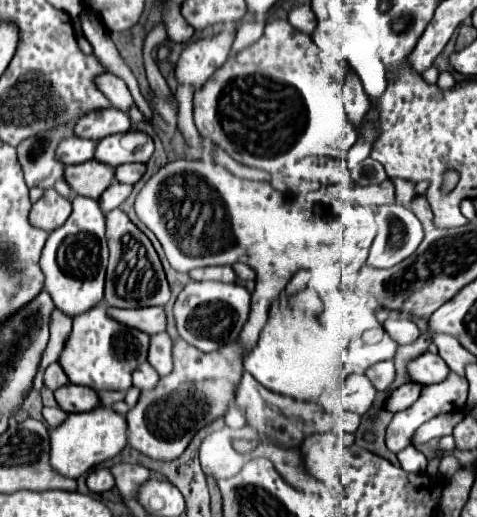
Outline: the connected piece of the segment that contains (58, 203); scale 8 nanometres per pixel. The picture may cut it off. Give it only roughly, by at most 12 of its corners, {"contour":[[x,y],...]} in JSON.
{"contour":[[54,189],[32,205],[30,225],[50,233],[64,225],[70,201]]}

